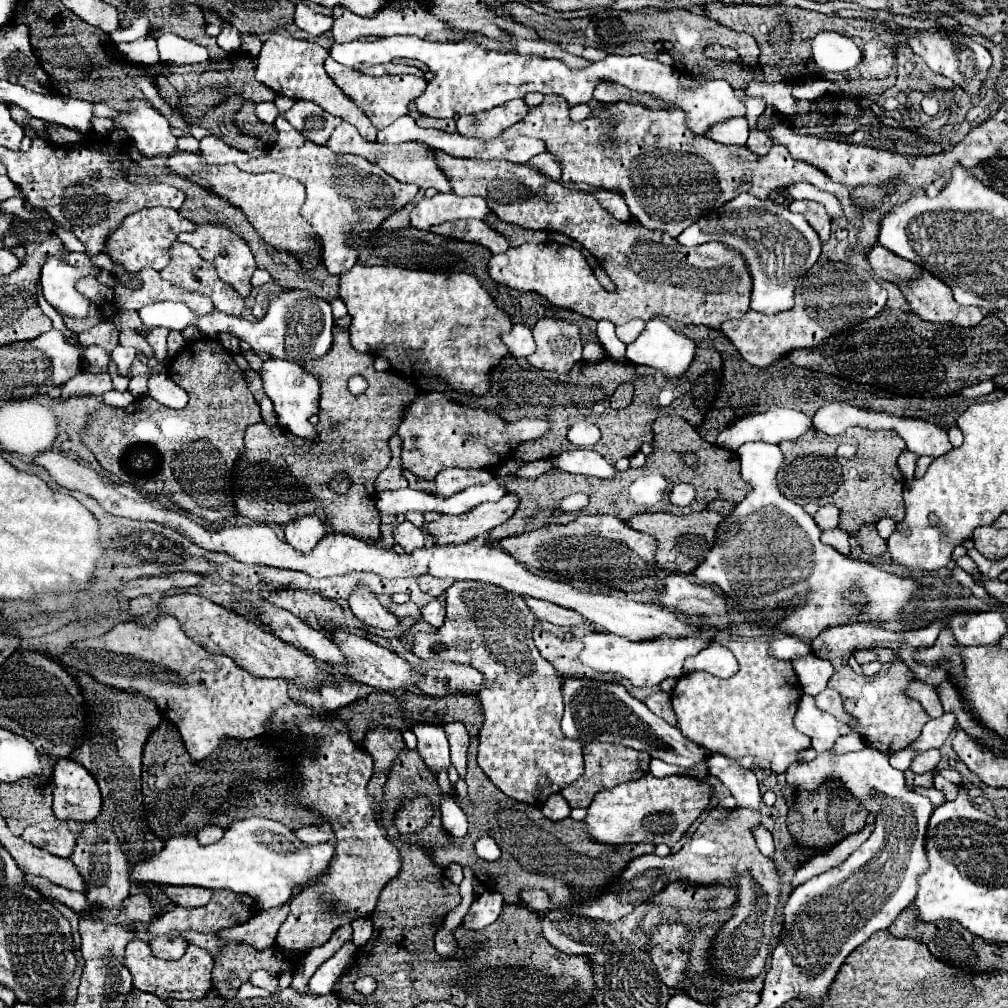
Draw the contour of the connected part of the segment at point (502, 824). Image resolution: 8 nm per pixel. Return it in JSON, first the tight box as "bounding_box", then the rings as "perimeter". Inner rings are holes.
{"bounding_box":[416,739,654,907],"perimeter":[[[470,739],[468,749],[468,799],[458,801],[458,805],[466,811],[470,829],[464,839],[456,839],[448,835],[442,829],[442,823],[430,821],[422,835],[416,837],[420,843],[428,845],[432,851],[432,859],[440,867],[448,867],[450,863],[460,863],[462,867],[470,867],[476,873],[476,879],[488,889],[502,895],[504,903],[508,905],[524,905],[520,899],[520,891],[526,887],[540,887],[548,891],[548,897],[552,899],[554,907],[568,907],[568,905],[580,905],[586,901],[596,899],[600,893],[606,891],[608,883],[612,883],[618,873],[628,867],[628,863],[640,855],[654,853],[654,845],[602,845],[588,837],[586,827],[582,821],[574,821],[570,817],[562,821],[550,821],[542,815],[542,811],[536,805],[520,803],[516,799],[506,797],[490,779],[488,775],[478,767],[476,763],[476,739]],[[488,829],[496,829],[496,843],[502,849],[502,855],[498,861],[488,863],[480,859],[474,851],[474,843],[478,837],[488,835]]]}

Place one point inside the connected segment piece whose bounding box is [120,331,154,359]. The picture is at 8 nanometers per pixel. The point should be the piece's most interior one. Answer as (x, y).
(129, 339)

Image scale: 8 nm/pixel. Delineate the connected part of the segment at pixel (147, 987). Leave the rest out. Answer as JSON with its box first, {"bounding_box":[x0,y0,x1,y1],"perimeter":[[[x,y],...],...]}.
{"bounding_box":[126,939,214,1001],"perimeter":[[[134,939],[126,945],[126,967],[130,969],[134,977],[134,987],[146,993],[158,995],[162,1001],[166,999],[202,999],[206,991],[210,989],[210,973],[214,967],[214,955],[206,949],[200,949],[196,945],[188,945],[186,953],[178,961],[164,961],[150,953],[148,943]]]}

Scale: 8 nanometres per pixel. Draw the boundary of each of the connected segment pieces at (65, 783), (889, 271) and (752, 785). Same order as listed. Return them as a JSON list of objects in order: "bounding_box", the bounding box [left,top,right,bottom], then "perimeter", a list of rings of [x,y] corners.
[{"bounding_box":[54,759,102,823],"perimeter":[[[62,759],[54,767],[54,815],[56,819],[72,819],[90,823],[98,817],[102,799],[94,777],[72,759]]]},{"bounding_box":[868,245,982,327],"perimeter":[[[874,245],[868,253],[868,263],[872,265],[874,273],[880,279],[886,279],[890,283],[894,283],[906,297],[912,313],[916,313],[920,319],[924,321],[932,321],[932,323],[952,323],[952,325],[960,325],[960,327],[972,327],[976,323],[982,321],[982,311],[980,307],[964,307],[960,303],[956,303],[956,299],[952,297],[950,287],[946,287],[946,283],[942,283],[938,277],[930,275],[924,267],[914,265],[912,261],[906,261],[898,255],[894,255],[892,251],[888,251],[882,245]]]},{"bounding_box":[708,753,762,809],"perimeter":[[[712,753],[708,759],[710,775],[718,775],[718,779],[730,789],[732,797],[736,799],[736,809],[760,809],[762,795],[758,791],[758,779],[754,771],[748,771],[720,753]]]}]

